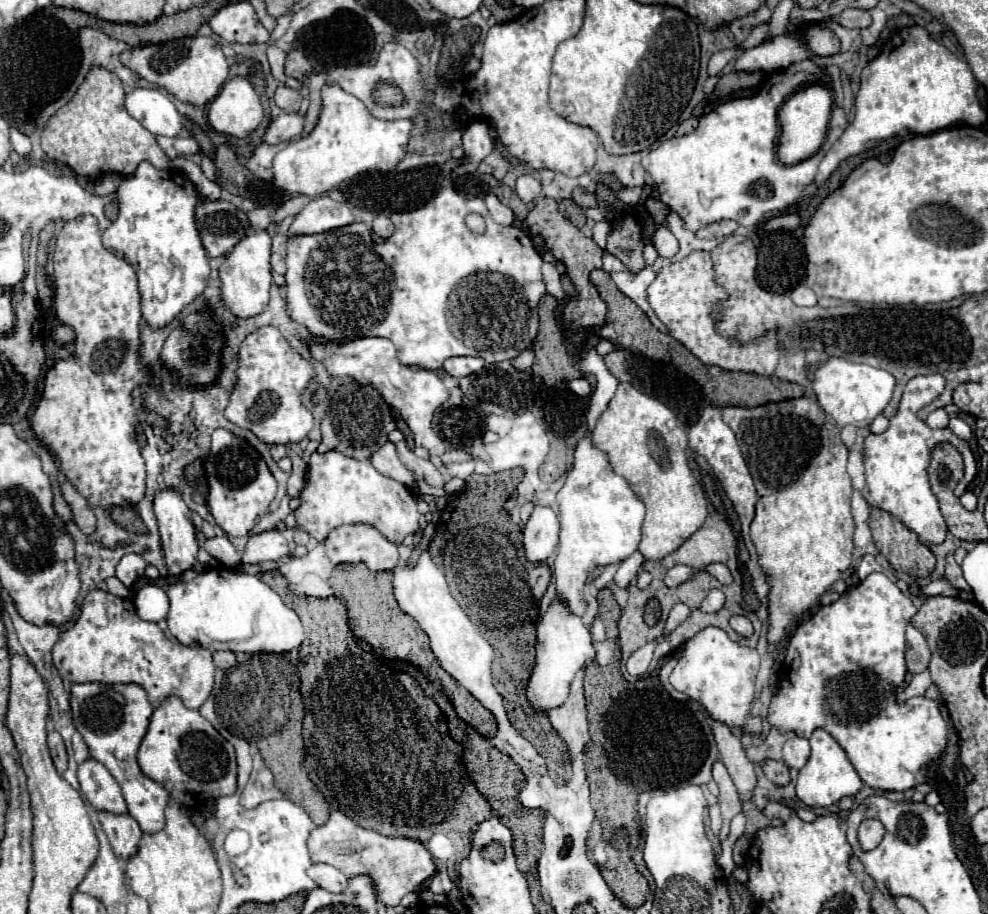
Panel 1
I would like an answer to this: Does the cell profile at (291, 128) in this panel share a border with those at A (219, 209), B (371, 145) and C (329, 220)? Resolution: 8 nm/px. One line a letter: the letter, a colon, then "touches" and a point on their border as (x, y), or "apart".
A: apart
B: touches (295, 138)
C: apart

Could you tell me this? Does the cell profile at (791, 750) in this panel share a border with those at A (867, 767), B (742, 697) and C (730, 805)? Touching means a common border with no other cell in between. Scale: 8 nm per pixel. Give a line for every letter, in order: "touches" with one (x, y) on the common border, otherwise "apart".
A: touches (801, 736)
B: apart
C: apart

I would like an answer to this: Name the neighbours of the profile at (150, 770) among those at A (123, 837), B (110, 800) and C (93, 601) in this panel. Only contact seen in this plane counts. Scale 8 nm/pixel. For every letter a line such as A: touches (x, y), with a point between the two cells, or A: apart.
A: apart
B: apart
C: touches (181, 702)

